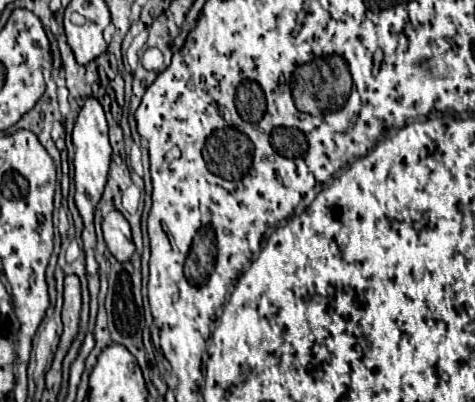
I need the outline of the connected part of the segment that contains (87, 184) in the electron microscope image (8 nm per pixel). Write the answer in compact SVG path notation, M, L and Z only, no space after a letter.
M89 96L89 100L85 100L83 108L79 110L79 116L77 116L75 128L73 128L73 144L75 144L75 158L73 158L73 166L75 166L75 204L79 208L83 224L85 224L83 248L85 248L85 256L87 256L89 292L99 292L99 264L97 264L97 260L93 256L95 244L97 244L95 228L93 228L93 212L95 212L95 206L99 204L101 196L103 196L103 188L105 188L107 172L109 172L109 164L111 164L111 144L109 144L109 138L107 138L107 124L99 100L93 100Z

